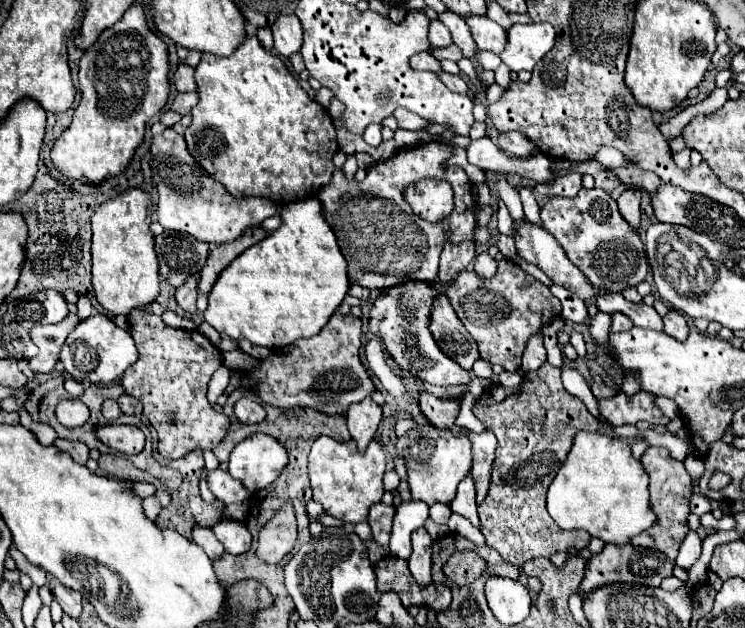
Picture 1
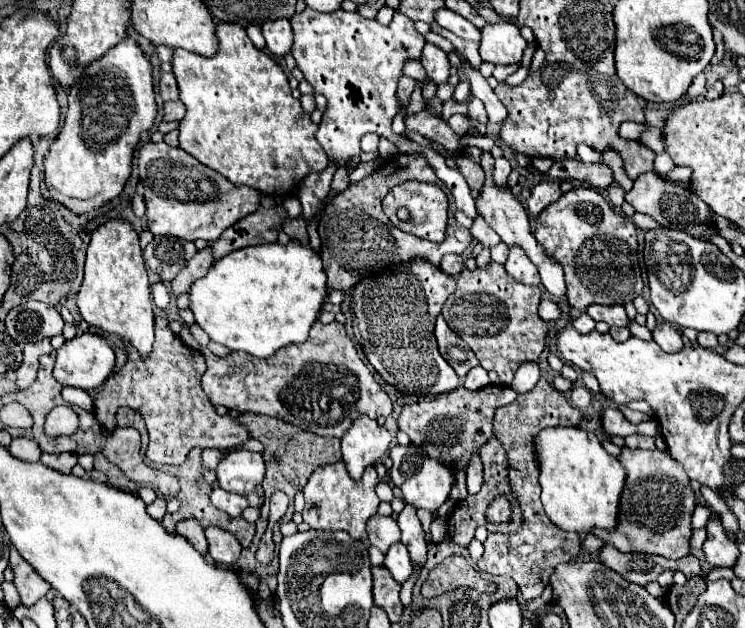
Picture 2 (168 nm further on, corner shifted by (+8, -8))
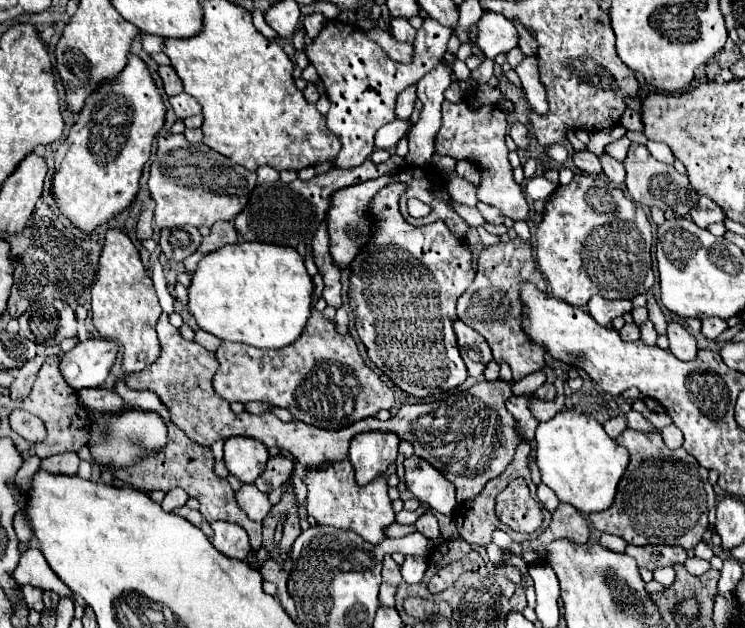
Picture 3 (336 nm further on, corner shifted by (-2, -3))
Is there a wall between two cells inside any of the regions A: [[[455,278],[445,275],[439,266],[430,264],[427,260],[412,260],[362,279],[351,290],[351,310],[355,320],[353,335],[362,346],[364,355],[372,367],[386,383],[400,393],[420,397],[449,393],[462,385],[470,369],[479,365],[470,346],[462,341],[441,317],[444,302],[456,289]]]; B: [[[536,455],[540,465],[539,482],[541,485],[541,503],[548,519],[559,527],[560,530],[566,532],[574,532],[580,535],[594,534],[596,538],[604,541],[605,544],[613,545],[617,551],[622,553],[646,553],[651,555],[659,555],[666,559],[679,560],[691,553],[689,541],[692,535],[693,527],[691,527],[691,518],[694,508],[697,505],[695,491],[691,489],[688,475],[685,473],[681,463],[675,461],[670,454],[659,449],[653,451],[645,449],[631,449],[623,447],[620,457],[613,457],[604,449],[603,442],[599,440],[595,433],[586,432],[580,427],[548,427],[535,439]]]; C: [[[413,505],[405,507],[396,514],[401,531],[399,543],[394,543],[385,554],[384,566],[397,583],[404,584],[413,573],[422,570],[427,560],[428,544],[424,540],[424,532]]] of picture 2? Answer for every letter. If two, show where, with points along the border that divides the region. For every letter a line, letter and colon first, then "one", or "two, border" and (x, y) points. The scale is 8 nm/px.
A: two, border (440, 316), (435, 319), (433, 336), (439, 354), (461, 381)
B: two, border (619, 458), (626, 476), (620, 492), (616, 526), (611, 529), (595, 527), (591, 533)
C: two, border (400, 542), (408, 553), (413, 572)

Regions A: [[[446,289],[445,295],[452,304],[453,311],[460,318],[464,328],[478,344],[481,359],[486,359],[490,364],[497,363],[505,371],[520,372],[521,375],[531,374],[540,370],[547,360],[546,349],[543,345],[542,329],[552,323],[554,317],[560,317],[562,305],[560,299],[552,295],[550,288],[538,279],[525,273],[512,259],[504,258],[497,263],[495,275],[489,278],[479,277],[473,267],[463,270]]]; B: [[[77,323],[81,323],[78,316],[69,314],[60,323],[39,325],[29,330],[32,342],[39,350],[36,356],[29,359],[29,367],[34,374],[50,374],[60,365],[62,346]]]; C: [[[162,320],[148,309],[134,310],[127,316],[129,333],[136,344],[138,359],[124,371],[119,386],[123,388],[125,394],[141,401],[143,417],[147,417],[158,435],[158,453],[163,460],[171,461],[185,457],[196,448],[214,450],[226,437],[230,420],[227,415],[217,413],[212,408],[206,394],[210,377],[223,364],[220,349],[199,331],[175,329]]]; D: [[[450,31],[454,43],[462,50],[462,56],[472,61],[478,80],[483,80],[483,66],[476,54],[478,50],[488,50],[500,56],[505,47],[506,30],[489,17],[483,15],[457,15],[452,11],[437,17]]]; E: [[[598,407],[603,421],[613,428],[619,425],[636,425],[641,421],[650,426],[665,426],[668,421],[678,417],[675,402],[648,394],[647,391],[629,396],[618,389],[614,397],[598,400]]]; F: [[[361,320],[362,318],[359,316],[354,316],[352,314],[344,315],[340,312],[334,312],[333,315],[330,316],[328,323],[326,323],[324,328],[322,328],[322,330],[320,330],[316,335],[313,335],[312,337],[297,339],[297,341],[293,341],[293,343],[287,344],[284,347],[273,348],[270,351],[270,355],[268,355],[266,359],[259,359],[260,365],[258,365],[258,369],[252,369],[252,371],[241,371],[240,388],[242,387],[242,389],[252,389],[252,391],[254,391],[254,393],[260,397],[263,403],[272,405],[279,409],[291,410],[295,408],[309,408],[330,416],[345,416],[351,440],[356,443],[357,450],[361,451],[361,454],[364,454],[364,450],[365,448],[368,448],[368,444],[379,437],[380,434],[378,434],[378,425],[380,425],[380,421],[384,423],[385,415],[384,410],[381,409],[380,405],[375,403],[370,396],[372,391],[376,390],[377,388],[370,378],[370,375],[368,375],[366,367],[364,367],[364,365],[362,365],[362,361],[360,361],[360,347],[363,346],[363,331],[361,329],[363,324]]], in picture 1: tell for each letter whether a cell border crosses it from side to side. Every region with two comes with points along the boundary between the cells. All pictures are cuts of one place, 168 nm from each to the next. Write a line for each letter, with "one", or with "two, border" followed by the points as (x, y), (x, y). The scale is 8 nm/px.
A: two, border (539, 333), (534, 334), (527, 341), (520, 359), (520, 371)
B: one
C: one
D: two, border (464, 16), (463, 20), (479, 49)
E: two, border (655, 396), (653, 403), (670, 419)
F: two, border (369, 396), (354, 402), (347, 409), (345, 416)

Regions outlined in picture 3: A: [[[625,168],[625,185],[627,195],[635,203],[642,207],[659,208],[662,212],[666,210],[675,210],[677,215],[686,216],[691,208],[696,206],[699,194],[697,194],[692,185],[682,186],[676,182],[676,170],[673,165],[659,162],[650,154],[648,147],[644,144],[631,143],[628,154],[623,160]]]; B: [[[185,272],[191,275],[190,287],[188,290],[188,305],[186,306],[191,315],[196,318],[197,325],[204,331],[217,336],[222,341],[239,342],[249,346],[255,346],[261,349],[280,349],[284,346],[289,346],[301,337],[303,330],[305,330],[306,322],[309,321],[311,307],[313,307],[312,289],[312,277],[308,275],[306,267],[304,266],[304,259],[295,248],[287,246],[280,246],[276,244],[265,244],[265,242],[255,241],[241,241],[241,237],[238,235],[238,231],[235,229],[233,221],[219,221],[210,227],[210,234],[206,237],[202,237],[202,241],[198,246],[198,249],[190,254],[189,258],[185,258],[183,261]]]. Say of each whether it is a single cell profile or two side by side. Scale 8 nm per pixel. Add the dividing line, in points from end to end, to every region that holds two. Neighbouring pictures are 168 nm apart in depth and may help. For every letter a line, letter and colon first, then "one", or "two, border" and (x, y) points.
A: one
B: two, border (240, 241), (225, 243), (217, 249), (206, 253), (197, 262), (194, 271), (190, 274)

